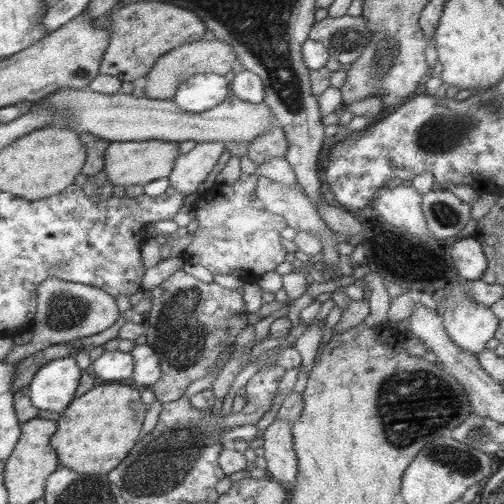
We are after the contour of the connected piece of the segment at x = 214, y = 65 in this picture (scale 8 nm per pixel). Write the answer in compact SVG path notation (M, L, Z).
M203 38L196 41L180 45L178 48L163 54L149 73L145 76L146 86L142 89L142 94L148 98L158 100L174 100L174 95L178 90L179 84L182 84L187 78L194 74L218 74L224 76L228 74L233 66L239 63L233 48L223 40L204 40Z

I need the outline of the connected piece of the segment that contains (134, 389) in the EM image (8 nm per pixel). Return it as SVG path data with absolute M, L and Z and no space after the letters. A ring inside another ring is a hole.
M99 382L92 390L75 398L59 413L51 445L59 464L77 473L107 475L119 466L142 436L142 423L148 406L142 403L142 388L132 383Z

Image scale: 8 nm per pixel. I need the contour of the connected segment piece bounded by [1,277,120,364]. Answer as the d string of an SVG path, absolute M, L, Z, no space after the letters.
M56 277L47 278L37 286L37 314L33 320L31 341L14 345L12 351L1 361L18 364L31 354L48 348L48 345L72 343L78 338L100 333L113 326L119 318L116 299L105 290Z

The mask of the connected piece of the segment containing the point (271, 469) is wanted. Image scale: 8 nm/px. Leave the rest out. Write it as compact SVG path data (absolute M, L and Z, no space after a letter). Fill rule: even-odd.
M277 418L263 434L268 476L291 489L297 483L299 473L292 425L289 420Z

